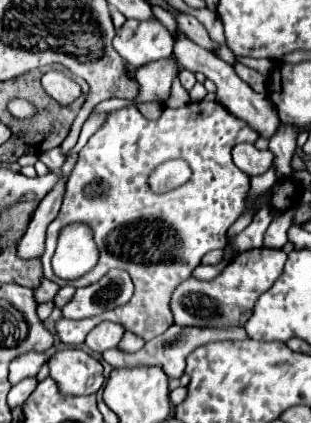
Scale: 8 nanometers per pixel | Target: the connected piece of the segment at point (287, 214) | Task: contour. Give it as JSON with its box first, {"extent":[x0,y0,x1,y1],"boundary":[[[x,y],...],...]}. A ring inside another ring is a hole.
{"extent":[264,209,294,249],"boundary":[[[288,209],[288,211],[284,211],[284,213],[274,215],[272,223],[268,225],[268,229],[266,229],[266,233],[264,233],[264,247],[282,249],[282,245],[288,241],[286,231],[288,231],[288,227],[292,225],[292,213],[294,213],[294,209]]]}

